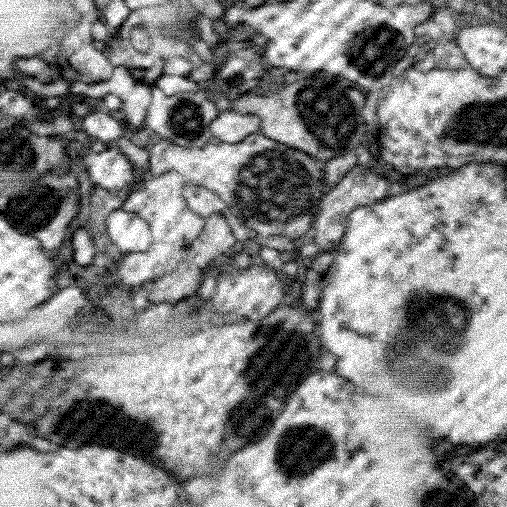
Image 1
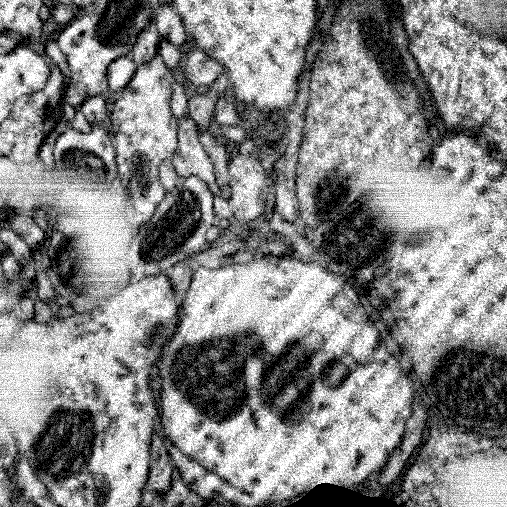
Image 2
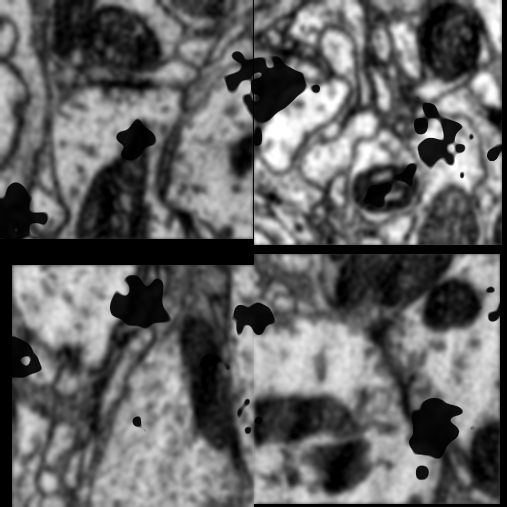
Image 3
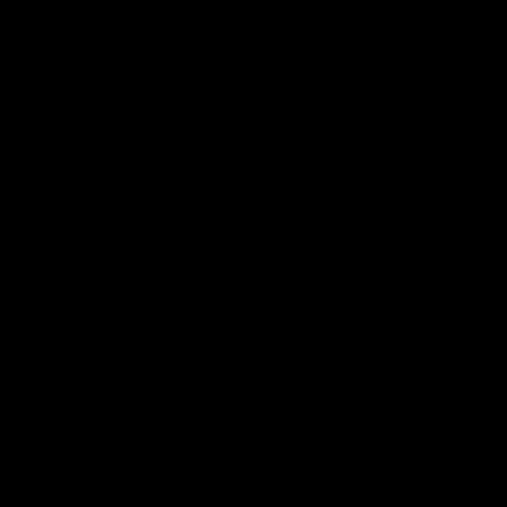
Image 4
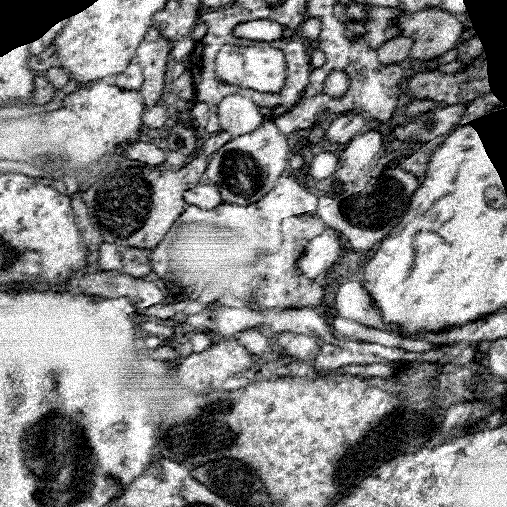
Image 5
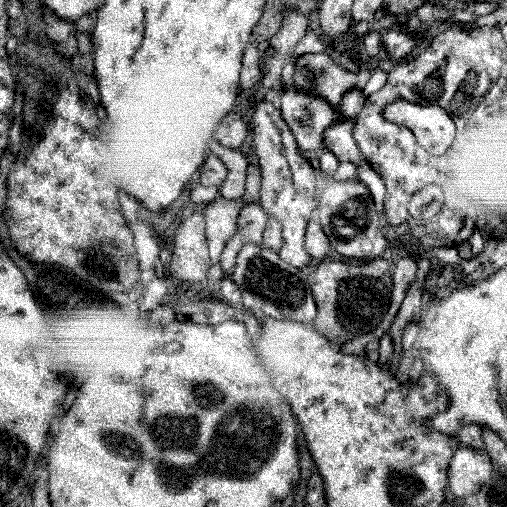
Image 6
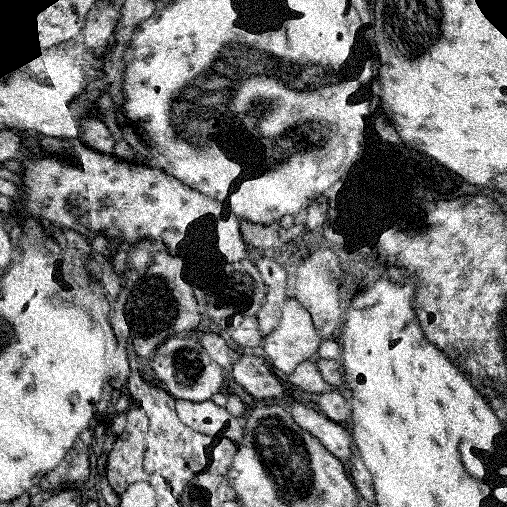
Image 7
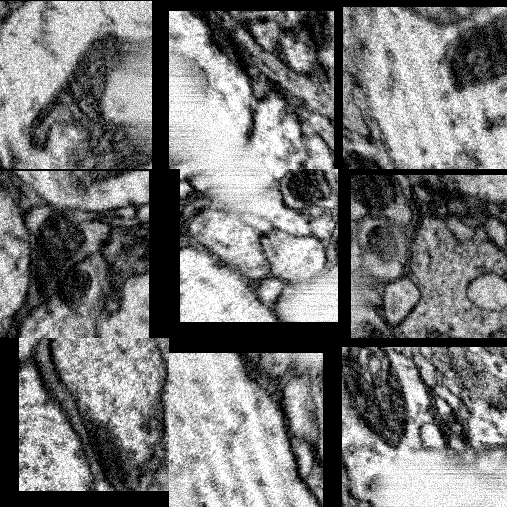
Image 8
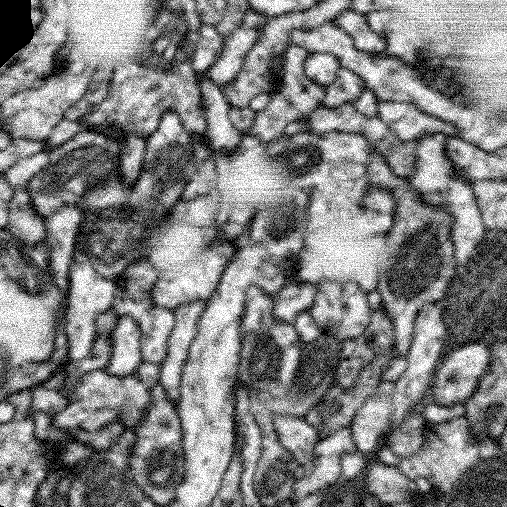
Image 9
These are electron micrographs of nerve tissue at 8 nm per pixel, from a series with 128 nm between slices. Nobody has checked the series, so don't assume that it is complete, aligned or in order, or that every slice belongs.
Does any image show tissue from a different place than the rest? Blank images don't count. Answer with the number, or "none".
9

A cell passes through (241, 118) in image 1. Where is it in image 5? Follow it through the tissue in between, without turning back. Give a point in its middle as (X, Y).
(205, 195)

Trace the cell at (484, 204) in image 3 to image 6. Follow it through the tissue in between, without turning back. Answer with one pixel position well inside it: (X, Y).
(272, 237)

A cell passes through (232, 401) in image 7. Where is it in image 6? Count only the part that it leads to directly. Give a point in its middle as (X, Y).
(329, 162)

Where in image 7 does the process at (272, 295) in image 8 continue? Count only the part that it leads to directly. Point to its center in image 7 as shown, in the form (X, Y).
(329, 350)

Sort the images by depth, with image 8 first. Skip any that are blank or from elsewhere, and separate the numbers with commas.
8, 7, 6, 2, 3, 5, 1

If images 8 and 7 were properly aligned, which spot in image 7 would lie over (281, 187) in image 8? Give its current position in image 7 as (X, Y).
(248, 272)

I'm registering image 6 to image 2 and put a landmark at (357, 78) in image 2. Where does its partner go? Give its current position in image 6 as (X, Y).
(69, 153)

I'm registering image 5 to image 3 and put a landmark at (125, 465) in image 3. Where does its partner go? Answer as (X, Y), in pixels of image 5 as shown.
(292, 412)

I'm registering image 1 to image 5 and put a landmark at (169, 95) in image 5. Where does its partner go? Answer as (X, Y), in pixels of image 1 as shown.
(246, 29)

